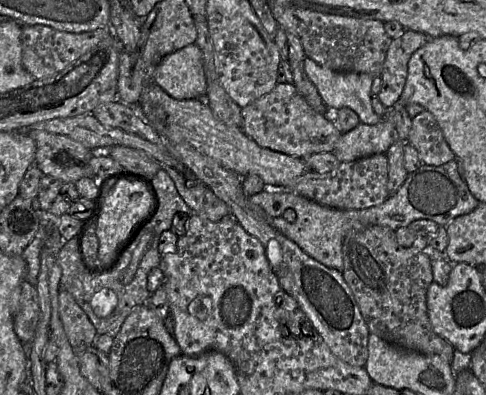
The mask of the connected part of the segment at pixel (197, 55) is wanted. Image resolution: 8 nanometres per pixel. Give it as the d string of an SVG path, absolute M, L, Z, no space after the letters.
M195 43L166 55L156 66L153 81L175 99L204 96L207 102L202 53Z

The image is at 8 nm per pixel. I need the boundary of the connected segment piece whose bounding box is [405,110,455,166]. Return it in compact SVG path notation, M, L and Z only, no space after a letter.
M426 110L412 118L410 133L405 143L417 151L424 165L439 166L455 159L436 119Z

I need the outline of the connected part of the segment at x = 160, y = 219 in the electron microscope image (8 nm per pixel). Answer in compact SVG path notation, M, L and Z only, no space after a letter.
M161 168L151 179L158 198L158 208L153 218L140 230L135 241L125 250L118 264L109 271L95 272L89 269L82 258L79 238L64 242L58 254L61 268L60 286L68 291L93 323L97 334L115 338L132 310L148 303L150 292L147 279L150 271L159 267L162 255L158 250L160 235L171 229L175 213L184 212L189 216L192 209L179 195L174 181Z

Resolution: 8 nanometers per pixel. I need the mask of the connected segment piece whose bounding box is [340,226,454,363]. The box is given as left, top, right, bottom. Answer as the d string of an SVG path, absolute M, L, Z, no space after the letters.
M369 226L361 231L349 233L344 238L342 257L341 275L371 334L409 351L439 355L444 361L451 363L453 346L433 332L427 316L426 294L429 285L433 282L430 251L421 252L403 248L397 243L395 231L384 226Z

